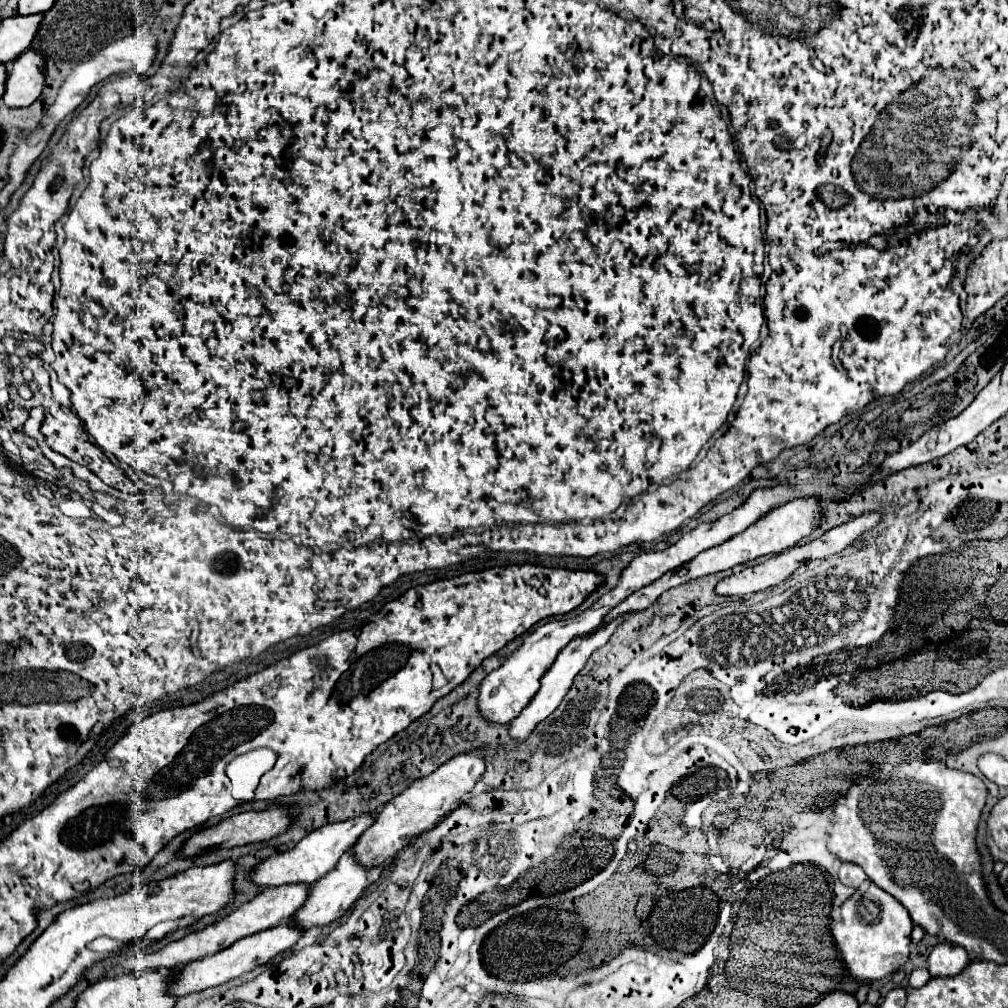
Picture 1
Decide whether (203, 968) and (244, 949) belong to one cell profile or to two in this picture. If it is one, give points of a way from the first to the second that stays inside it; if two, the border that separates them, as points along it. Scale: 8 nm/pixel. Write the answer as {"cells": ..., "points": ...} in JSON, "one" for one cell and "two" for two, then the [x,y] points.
{"cells":"one","points":[[223,960]]}

